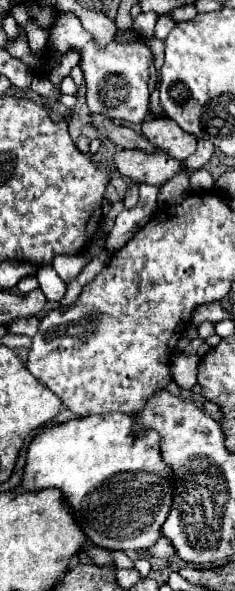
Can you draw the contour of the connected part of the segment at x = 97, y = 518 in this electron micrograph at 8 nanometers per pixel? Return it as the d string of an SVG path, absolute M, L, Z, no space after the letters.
M88 416L38 432L28 450L22 490L58 488L86 540L106 550L146 550L158 536L170 512L172 472L160 460L158 434L144 432L134 440L132 416Z

